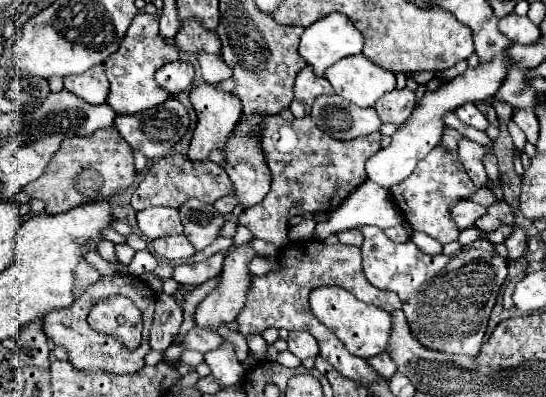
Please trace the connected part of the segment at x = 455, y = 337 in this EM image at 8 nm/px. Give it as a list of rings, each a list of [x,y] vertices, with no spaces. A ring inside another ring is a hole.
[[[376,227],[358,229],[364,235],[362,263],[366,279],[378,287],[398,293],[412,335],[426,349],[476,357],[486,333],[490,311],[508,275],[508,263],[496,255],[486,239],[466,245],[456,255],[426,255],[412,241],[394,243]]]

